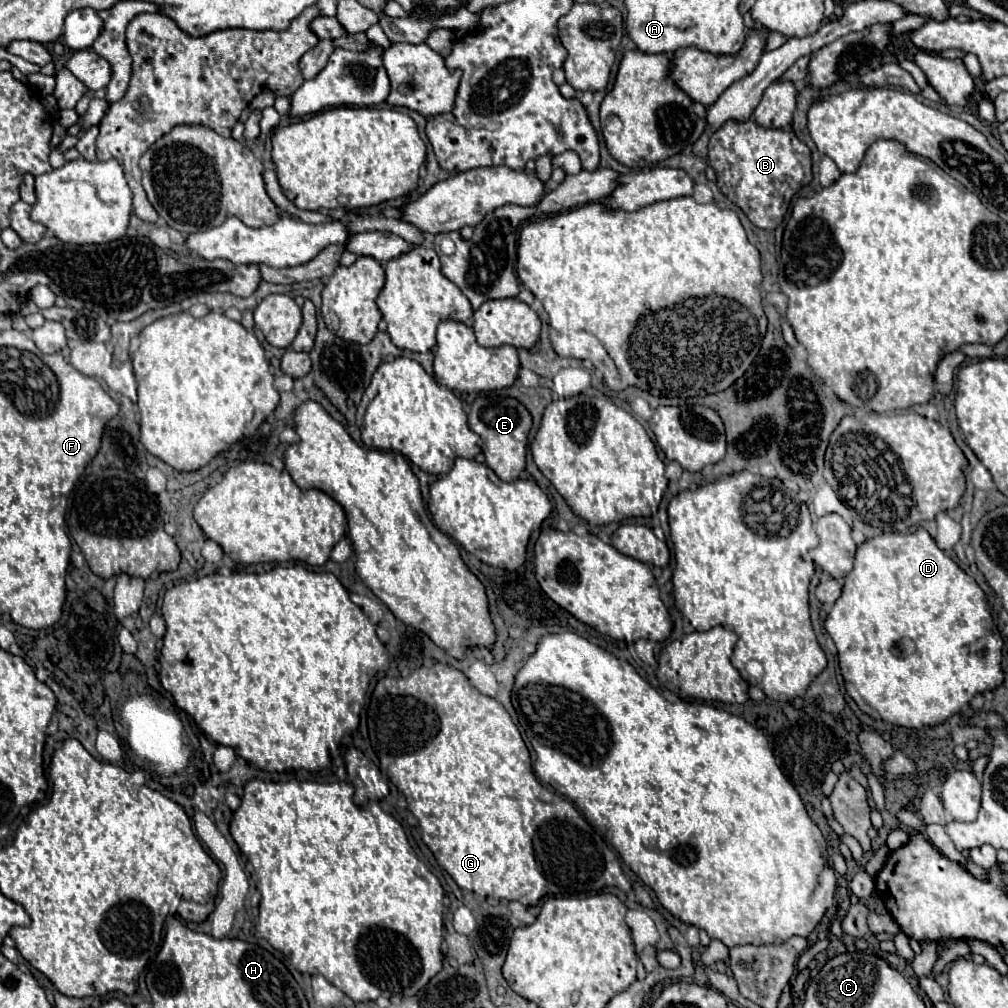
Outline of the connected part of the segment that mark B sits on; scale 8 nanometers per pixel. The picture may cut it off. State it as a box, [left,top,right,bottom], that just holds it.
[708,119,812,229]

